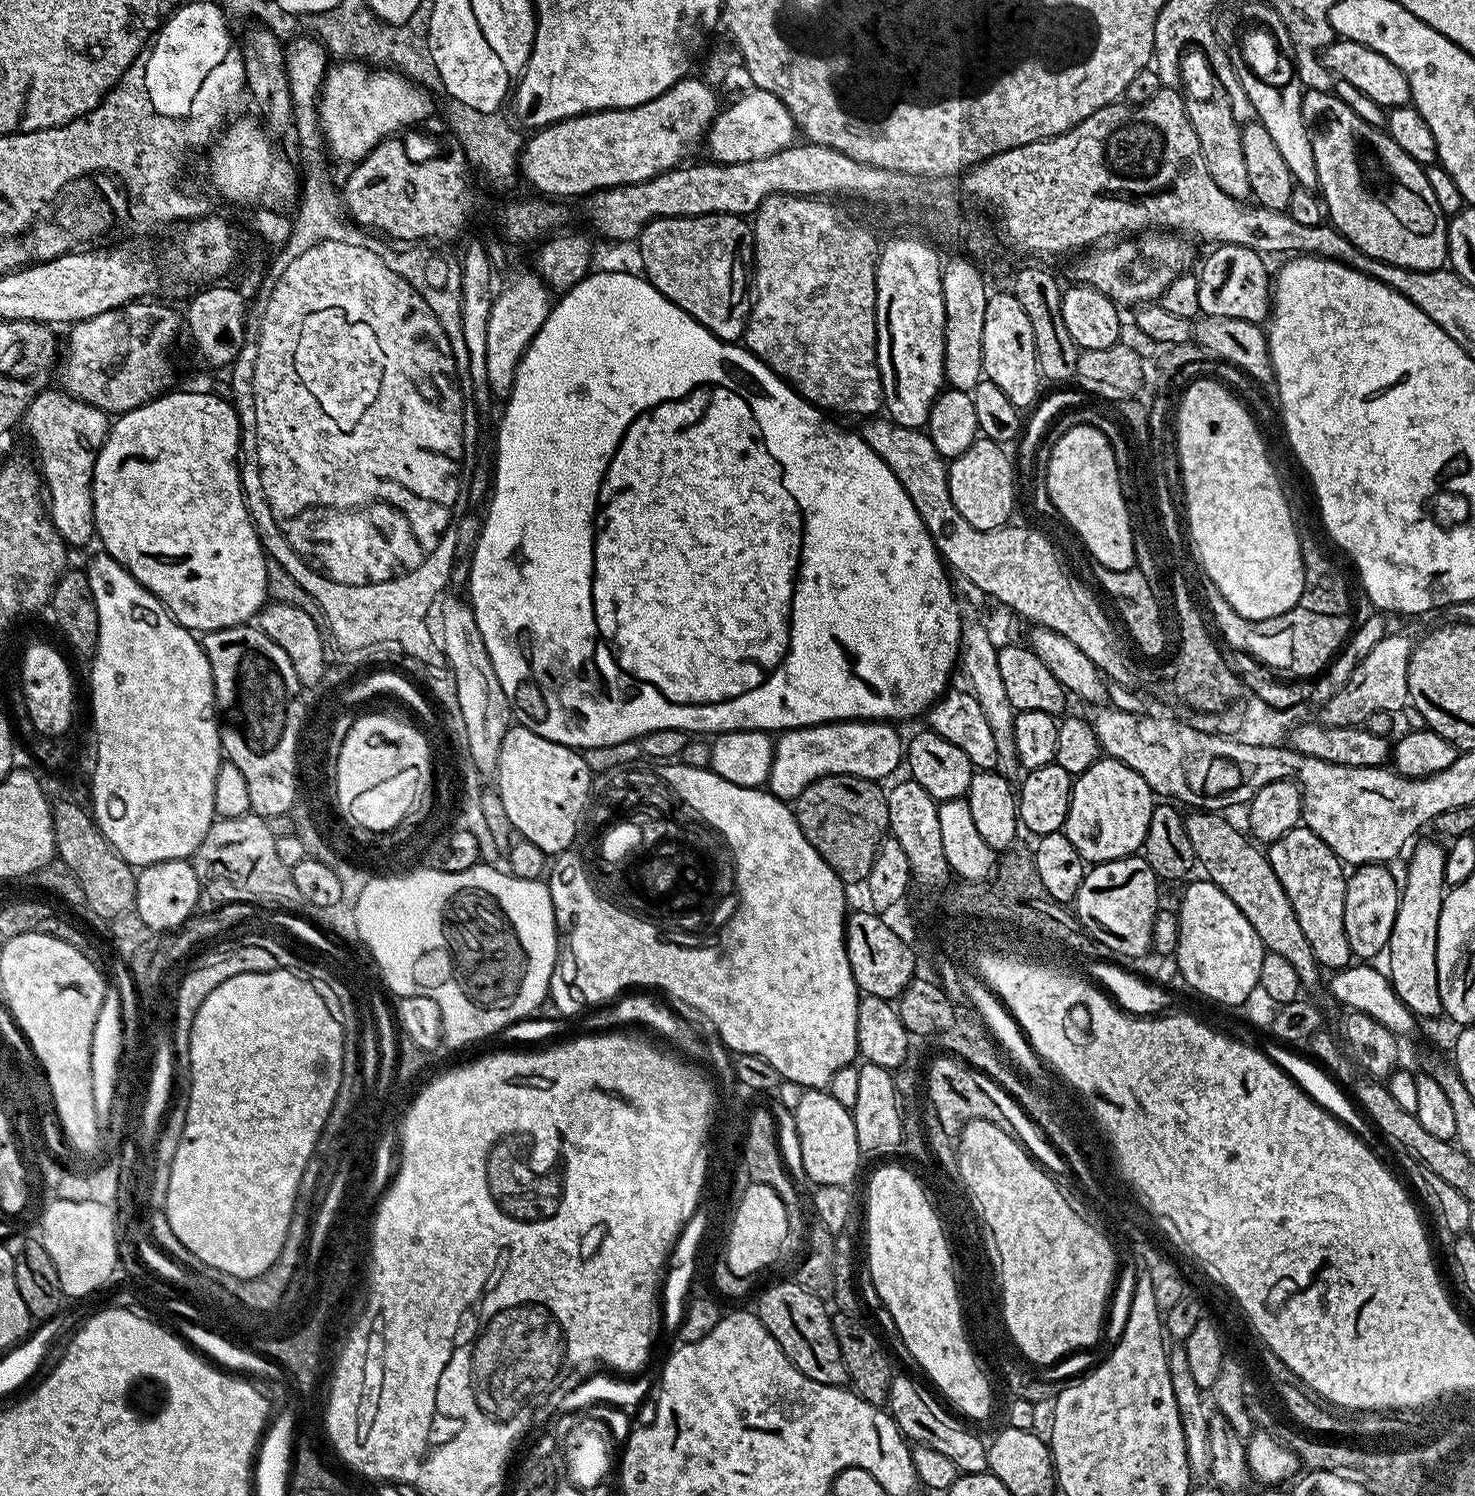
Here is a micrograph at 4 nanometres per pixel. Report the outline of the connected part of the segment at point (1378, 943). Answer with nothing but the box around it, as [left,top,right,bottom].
[1344,864,1401,962]

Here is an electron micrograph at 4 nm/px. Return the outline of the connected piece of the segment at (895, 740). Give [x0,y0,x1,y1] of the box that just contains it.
[767,720,906,802]

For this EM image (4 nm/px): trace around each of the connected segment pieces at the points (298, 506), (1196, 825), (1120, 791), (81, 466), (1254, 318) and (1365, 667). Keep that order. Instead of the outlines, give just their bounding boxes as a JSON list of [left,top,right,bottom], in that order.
[[253,244,466,586],[1184,811,1322,989],[1062,758,1153,864],[22,388,110,546],[1198,244,1274,324],[1319,634,1413,728]]

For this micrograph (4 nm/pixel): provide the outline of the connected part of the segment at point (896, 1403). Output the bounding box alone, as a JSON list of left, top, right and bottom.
[887,1375,988,1474]

